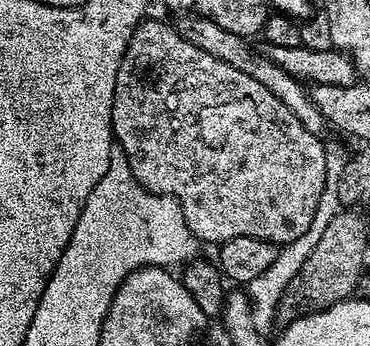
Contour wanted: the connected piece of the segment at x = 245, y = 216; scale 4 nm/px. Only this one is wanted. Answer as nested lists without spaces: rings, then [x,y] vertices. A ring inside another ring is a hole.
[[[144,20],[133,32],[133,36],[127,41],[125,56],[121,56],[121,68],[117,68],[117,84],[113,88],[113,108],[111,109],[111,133],[118,149],[127,158],[129,168],[136,180],[151,191],[152,194],[169,194],[179,202],[181,212],[185,216],[185,224],[189,224],[191,234],[200,243],[215,242],[222,244],[237,237],[253,237],[265,242],[274,242],[276,246],[283,248],[285,244],[293,244],[299,237],[305,236],[308,223],[305,216],[311,216],[321,200],[322,190],[326,186],[326,158],[328,147],[323,144],[319,134],[309,132],[285,108],[265,84],[257,84],[253,76],[233,68],[225,60],[217,60],[217,56],[209,56],[209,52],[201,52],[189,40],[185,40],[175,31],[174,25],[163,22],[151,22]]]

